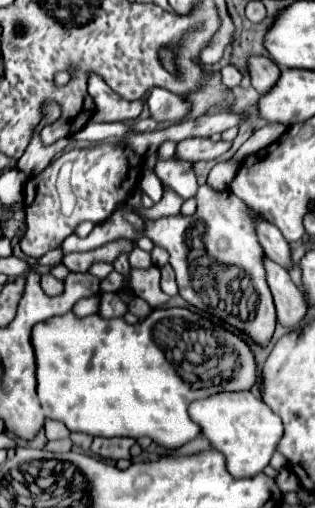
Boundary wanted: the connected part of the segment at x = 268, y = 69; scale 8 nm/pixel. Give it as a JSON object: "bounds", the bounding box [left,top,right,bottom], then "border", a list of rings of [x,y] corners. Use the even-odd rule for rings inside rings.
{"bounds":[248,54,280,94],"border":[[[252,54],[248,56],[248,74],[256,92],[266,94],[280,78],[280,66],[268,56]]]}

